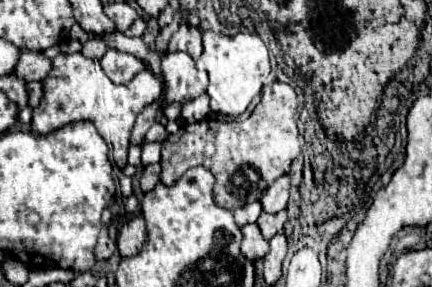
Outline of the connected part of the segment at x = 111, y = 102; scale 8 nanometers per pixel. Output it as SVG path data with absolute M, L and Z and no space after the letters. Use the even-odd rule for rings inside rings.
M60 52L52 62L54 70L44 80L44 98L40 106L34 108L32 130L36 134L48 134L74 120L90 120L94 122L100 136L106 140L116 166L124 168L134 120L144 106L148 106L162 94L162 82L154 78L154 74L148 68L144 68L128 84L114 84L104 74L98 60L90 60L80 52L76 54Z

